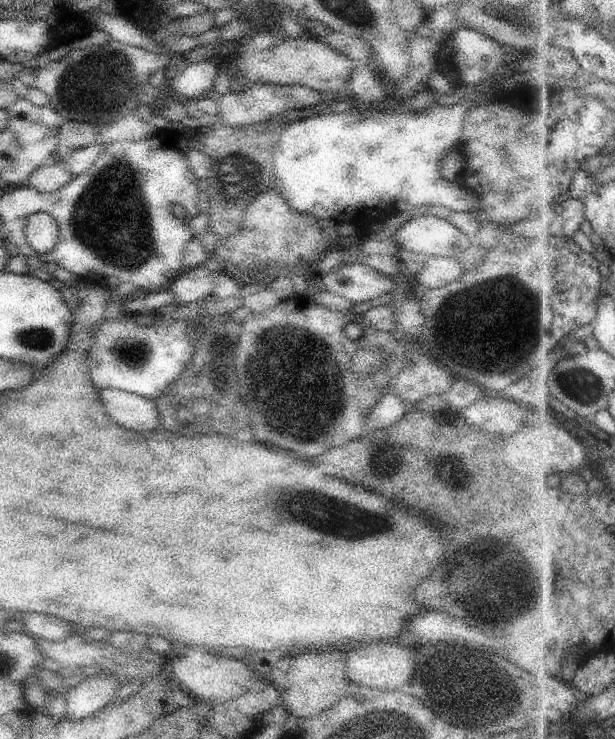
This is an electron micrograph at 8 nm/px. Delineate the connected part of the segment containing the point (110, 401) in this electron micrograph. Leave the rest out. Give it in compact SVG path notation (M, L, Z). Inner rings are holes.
M114 387L99 390L106 412L120 426L138 432L152 432L162 426L156 403L150 398Z

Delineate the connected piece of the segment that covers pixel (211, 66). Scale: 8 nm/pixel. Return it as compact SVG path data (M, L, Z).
M204 60L186 64L183 66L178 76L167 84L169 91L176 92L178 96L186 100L197 98L202 95L212 95L215 90L212 84L220 73L214 61Z

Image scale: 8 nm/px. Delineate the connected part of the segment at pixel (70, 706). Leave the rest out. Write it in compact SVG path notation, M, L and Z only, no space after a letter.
M96 674L94 678L88 678L73 689L65 689L67 701L67 714L70 720L82 720L86 716L92 716L94 712L106 708L111 704L112 698L122 687L118 676L112 674Z

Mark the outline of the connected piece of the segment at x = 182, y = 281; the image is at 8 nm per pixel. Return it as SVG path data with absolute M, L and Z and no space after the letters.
M198 265L195 269L183 270L166 289L172 292L172 296L180 302L180 305L190 306L192 302L200 303L213 294L218 273L208 270L206 266Z

